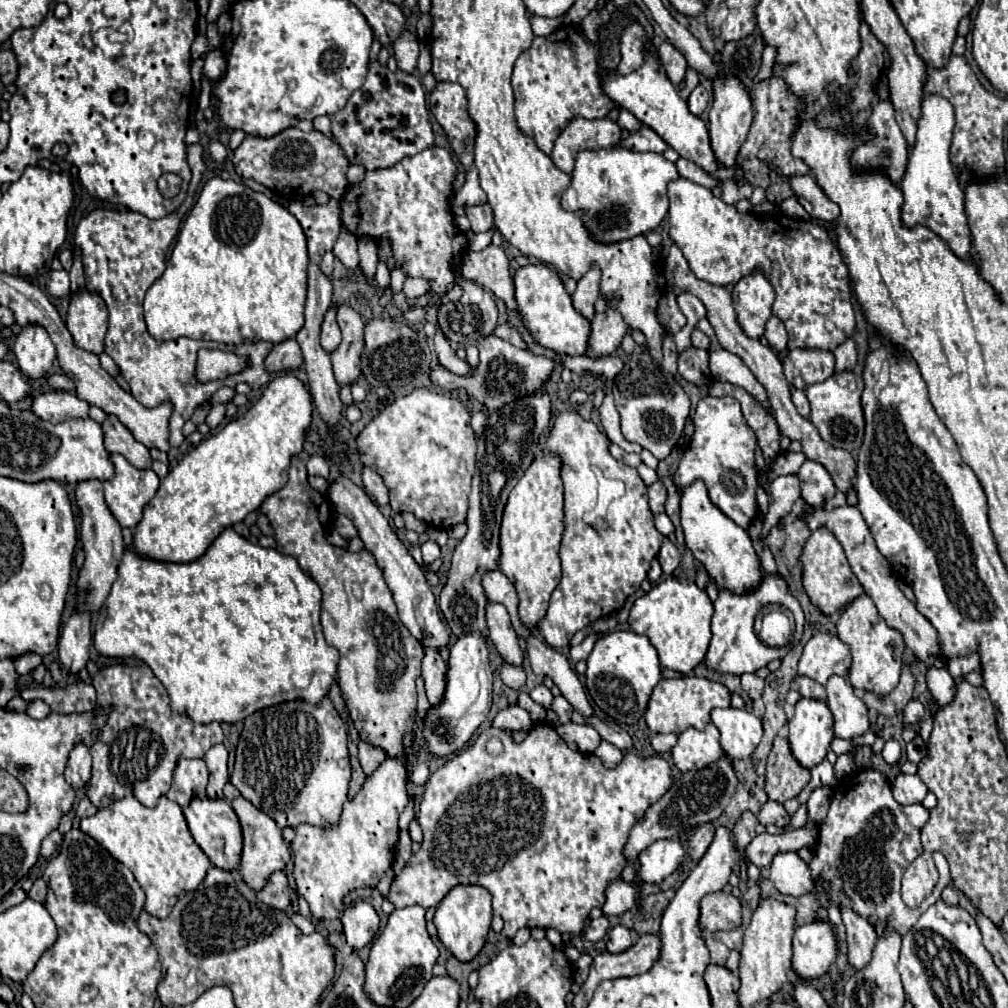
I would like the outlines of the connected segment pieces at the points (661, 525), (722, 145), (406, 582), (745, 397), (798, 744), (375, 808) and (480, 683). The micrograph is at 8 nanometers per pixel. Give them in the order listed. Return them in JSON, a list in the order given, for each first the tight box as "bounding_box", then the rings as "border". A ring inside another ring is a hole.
[{"bounding_box":[654,514,674,536],"border":[[[656,514],[654,516],[654,522],[656,522],[656,530],[662,536],[670,536],[674,532],[674,526],[672,526],[672,522],[670,522],[670,518],[666,514]]]},{"bounding_box":[708,76,754,168],"border":[[[724,76],[722,80],[716,80],[714,82],[714,102],[710,108],[710,118],[708,118],[708,134],[710,134],[710,144],[712,144],[712,150],[720,166],[730,168],[736,162],[736,156],[740,152],[740,146],[746,140],[752,120],[754,120],[752,98],[744,90],[742,82],[734,76]]]},{"bounding_box":[328,474,452,650],"border":[[[338,474],[336,480],[330,482],[330,492],[328,492],[330,504],[334,508],[334,512],[340,512],[348,518],[352,518],[352,522],[356,524],[360,538],[364,540],[364,548],[370,550],[378,562],[378,566],[384,572],[386,584],[394,594],[394,602],[398,606],[398,616],[400,622],[404,622],[404,626],[410,630],[410,634],[424,646],[430,650],[440,650],[448,646],[452,632],[448,630],[448,624],[444,622],[444,618],[438,612],[434,594],[420,570],[420,566],[414,562],[414,558],[410,556],[408,548],[398,540],[396,532],[390,528],[388,520],[380,514],[380,510],[372,504],[372,500],[368,498],[368,494],[358,488],[348,476]]]},{"bounding_box":[710,380,782,464],"border":[[[714,380],[710,384],[710,396],[732,396],[740,402],[742,414],[744,414],[748,426],[756,432],[758,444],[760,444],[768,464],[782,452],[780,450],[780,432],[776,428],[776,422],[766,414],[766,410],[744,388]]]},{"bounding_box":[788,698,834,768],"border":[[[800,698],[796,712],[788,722],[790,748],[804,768],[812,768],[826,758],[834,738],[832,712],[826,702],[814,698]]]},{"bounding_box":[290,760,410,918],"border":[[[384,760],[380,768],[366,778],[354,800],[348,800],[342,810],[342,820],[336,828],[322,830],[310,824],[296,828],[296,838],[290,848],[294,854],[296,890],[310,904],[312,916],[338,918],[344,908],[342,898],[352,888],[376,888],[394,858],[398,838],[398,816],[410,802],[406,794],[406,768],[402,760]]]},{"bounding_box":[420,632,492,756],"border":[[[472,632],[458,638],[458,642],[450,648],[444,702],[440,706],[430,708],[424,726],[420,728],[420,734],[428,750],[436,756],[446,756],[450,752],[460,750],[476,732],[476,728],[486,720],[490,704],[492,704],[492,668],[488,660],[488,640],[484,638],[482,632]]]}]

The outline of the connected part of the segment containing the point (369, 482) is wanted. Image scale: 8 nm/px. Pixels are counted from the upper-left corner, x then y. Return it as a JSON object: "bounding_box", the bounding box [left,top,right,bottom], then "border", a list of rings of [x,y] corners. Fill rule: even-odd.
{"bounding_box":[362,466,388,506],"border":[[[364,466],[362,482],[364,482],[366,492],[370,492],[380,506],[388,504],[388,490],[386,490],[386,486],[384,486],[384,482],[382,482],[382,478],[380,478],[380,474],[376,470],[372,470],[370,466]]]}

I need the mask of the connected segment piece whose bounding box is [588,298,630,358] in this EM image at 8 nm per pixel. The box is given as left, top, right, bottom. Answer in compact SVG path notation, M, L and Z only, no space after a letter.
M614 298L606 302L606 312L598 312L592 320L592 336L588 348L588 356L592 358L612 354L622 344L626 332L630 330L622 314L612 306L612 302Z

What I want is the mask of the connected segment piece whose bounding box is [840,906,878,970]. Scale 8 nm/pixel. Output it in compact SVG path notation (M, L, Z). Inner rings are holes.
M840 906L842 912L842 920L846 926L846 942L848 942L848 962L860 970L868 964L870 956L872 956L872 948L876 944L876 930L874 926L862 918L860 914L856 914L852 908Z

